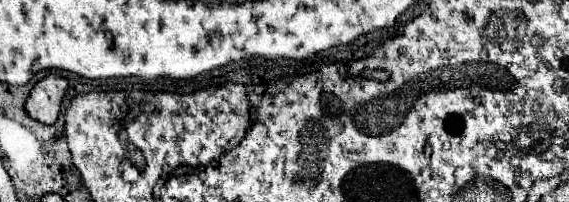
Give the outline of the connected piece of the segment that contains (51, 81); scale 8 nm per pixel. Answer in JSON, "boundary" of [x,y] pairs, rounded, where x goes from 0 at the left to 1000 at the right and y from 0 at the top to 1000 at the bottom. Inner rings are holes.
{"boundary":[[[86,366],[76,396],[69,396],[58,446],[51,455],[51,485],[44,505],[47,564],[76,614],[93,614],[107,545],[111,465],[118,455],[118,396],[100,366]]]}

